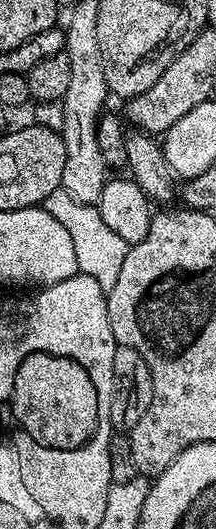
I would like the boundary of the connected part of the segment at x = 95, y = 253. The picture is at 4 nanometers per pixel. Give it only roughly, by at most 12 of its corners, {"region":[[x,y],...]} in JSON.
{"region":[[57,189],[43,202],[65,227],[78,273],[104,292],[117,284],[129,243],[98,205]]}

